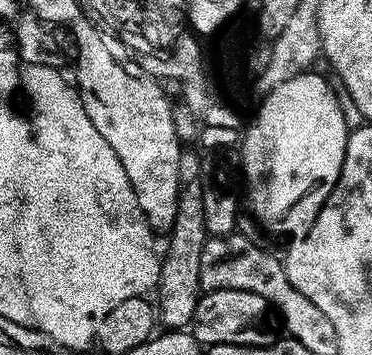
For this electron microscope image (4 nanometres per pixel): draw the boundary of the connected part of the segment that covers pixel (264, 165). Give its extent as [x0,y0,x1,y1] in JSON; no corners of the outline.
[244,74,350,246]

